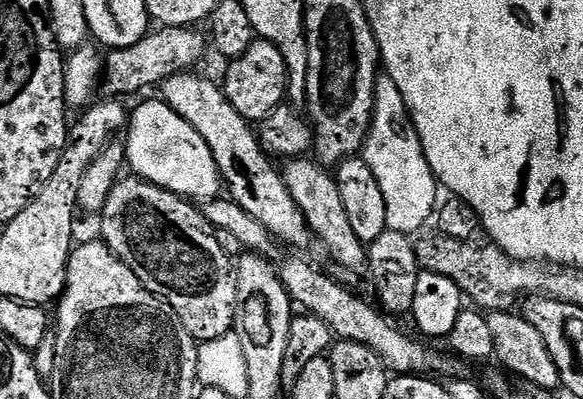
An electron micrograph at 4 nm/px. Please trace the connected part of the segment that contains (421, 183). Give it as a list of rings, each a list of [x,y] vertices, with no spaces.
[[[385,74],[378,77],[378,89],[374,95],[374,113],[360,155],[368,162],[368,166],[372,166],[376,182],[380,182],[380,191],[384,194],[384,206],[388,206],[387,229],[391,233],[421,233],[421,228],[429,220],[431,223],[435,215],[436,205],[440,200],[440,195],[438,196],[440,185],[434,178],[434,171],[428,166],[428,158],[424,154],[420,134],[416,134],[416,126],[404,102],[404,94],[400,94],[396,82],[392,82],[392,78]]]

